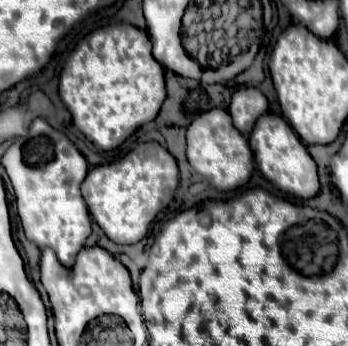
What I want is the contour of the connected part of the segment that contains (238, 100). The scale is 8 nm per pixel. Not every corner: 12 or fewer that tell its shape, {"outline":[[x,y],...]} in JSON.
{"outline":[[254,87],[234,91],[228,113],[250,135],[270,105]]}

